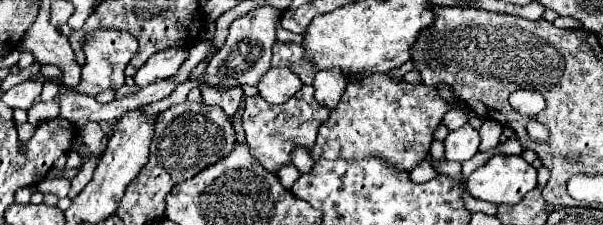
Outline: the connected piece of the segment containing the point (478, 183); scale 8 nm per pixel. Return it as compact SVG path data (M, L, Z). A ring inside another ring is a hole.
M493 155L467 179L467 191L491 203L519 203L537 185L537 169L521 155Z

